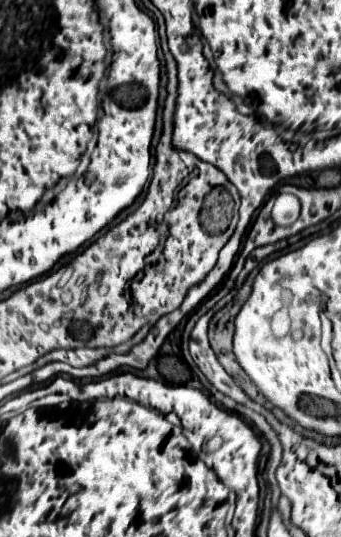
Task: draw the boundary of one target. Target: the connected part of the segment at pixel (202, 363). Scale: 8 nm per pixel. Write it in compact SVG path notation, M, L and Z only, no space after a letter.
M207 312L205 316L201 316L201 320L195 324L195 328L191 330L189 336L189 354L193 358L193 362L197 364L197 368L205 374L205 378L225 396L233 398L239 404L245 404L249 408L253 408L251 400L243 394L243 390L233 382L233 378L229 374L225 374L225 370L221 368L221 364L217 362L209 340L207 340L207 322L211 318L213 312Z

